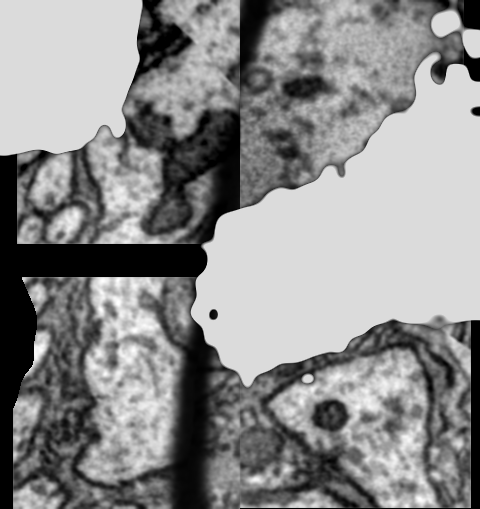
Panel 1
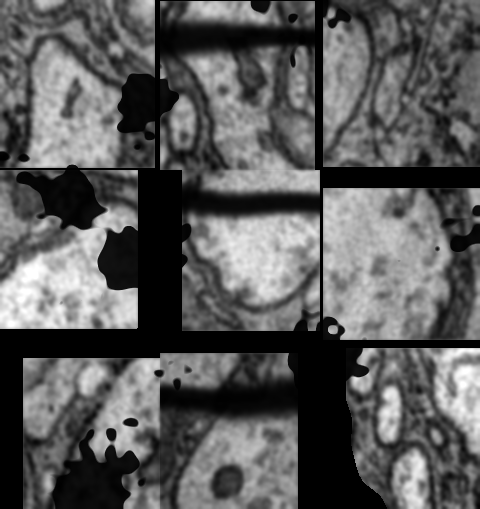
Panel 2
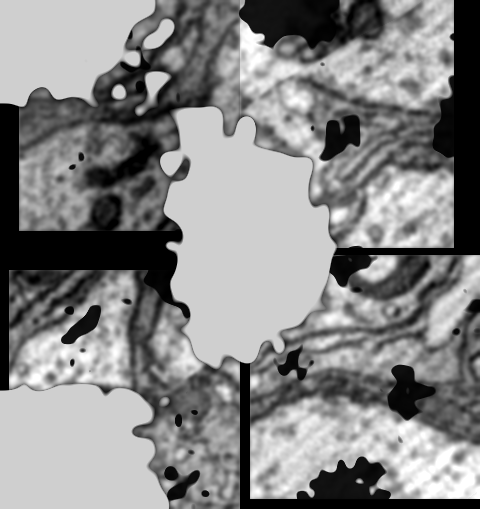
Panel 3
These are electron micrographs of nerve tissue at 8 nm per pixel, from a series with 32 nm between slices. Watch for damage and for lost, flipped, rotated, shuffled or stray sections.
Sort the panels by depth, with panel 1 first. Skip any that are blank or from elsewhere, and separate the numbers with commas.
1, 2, 3

